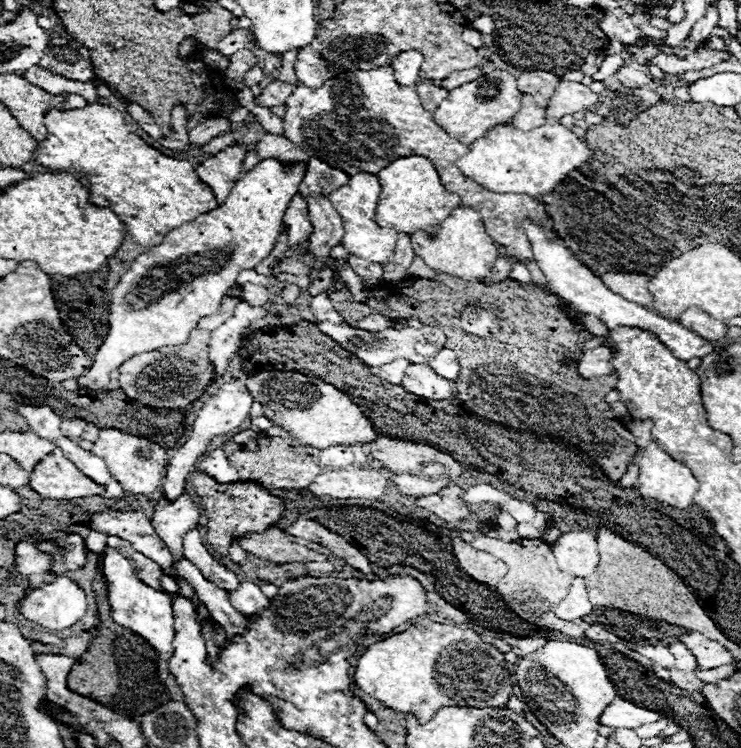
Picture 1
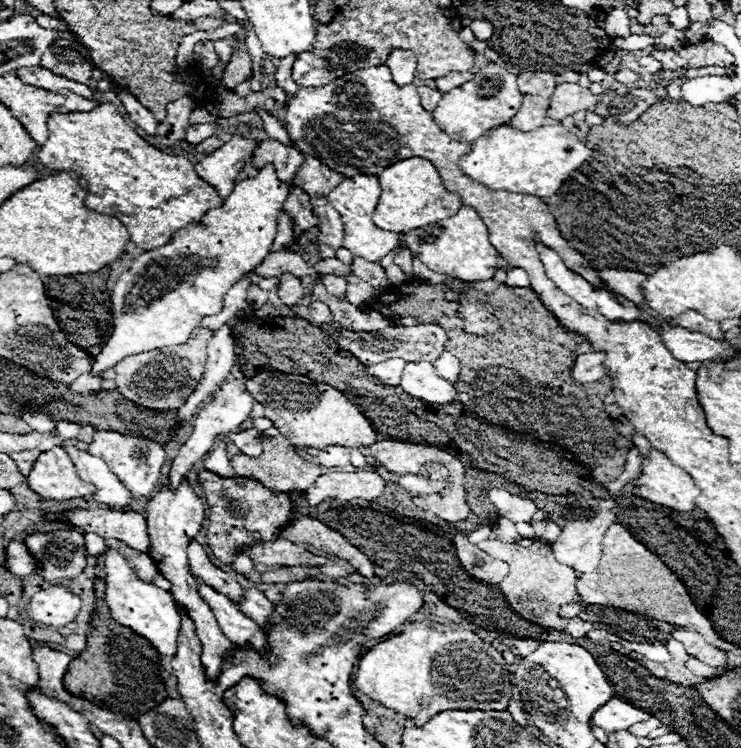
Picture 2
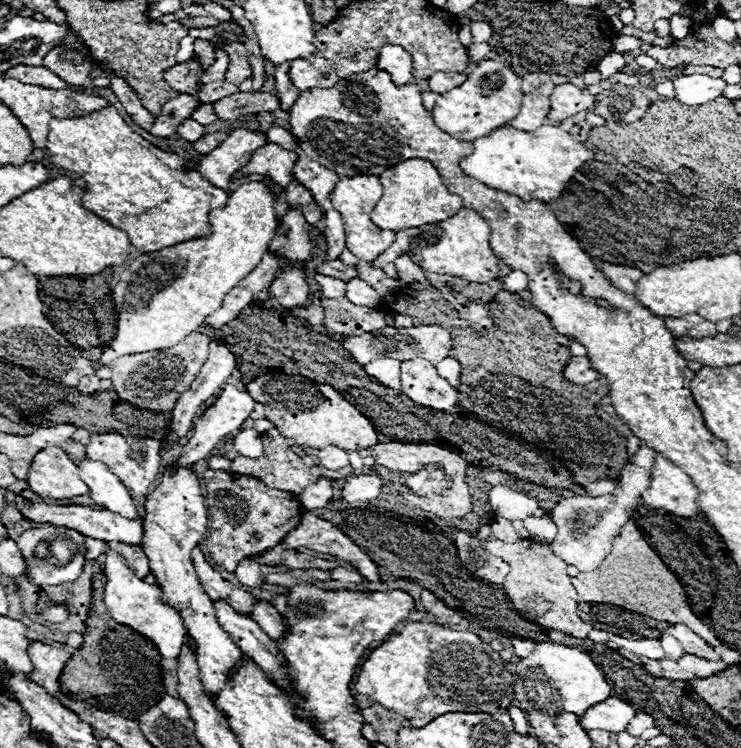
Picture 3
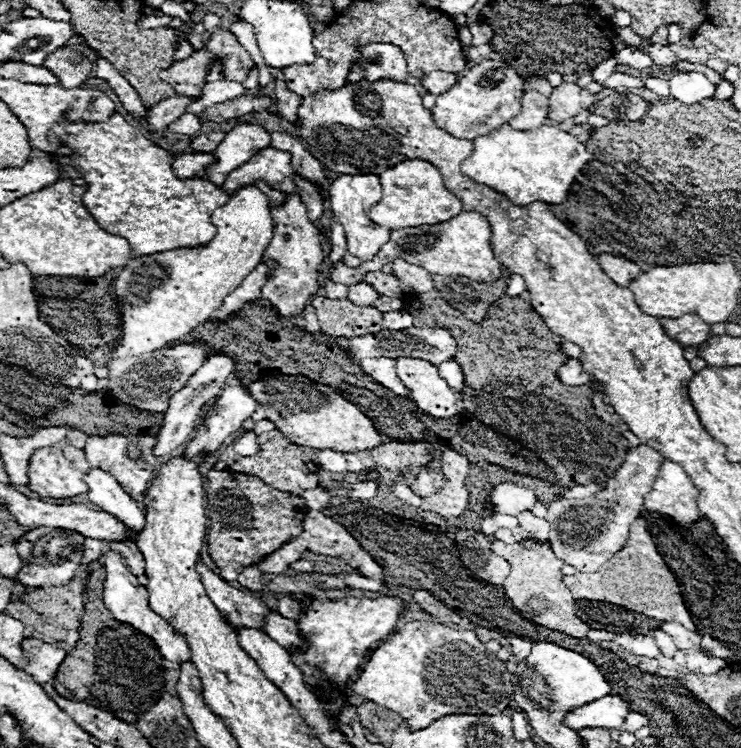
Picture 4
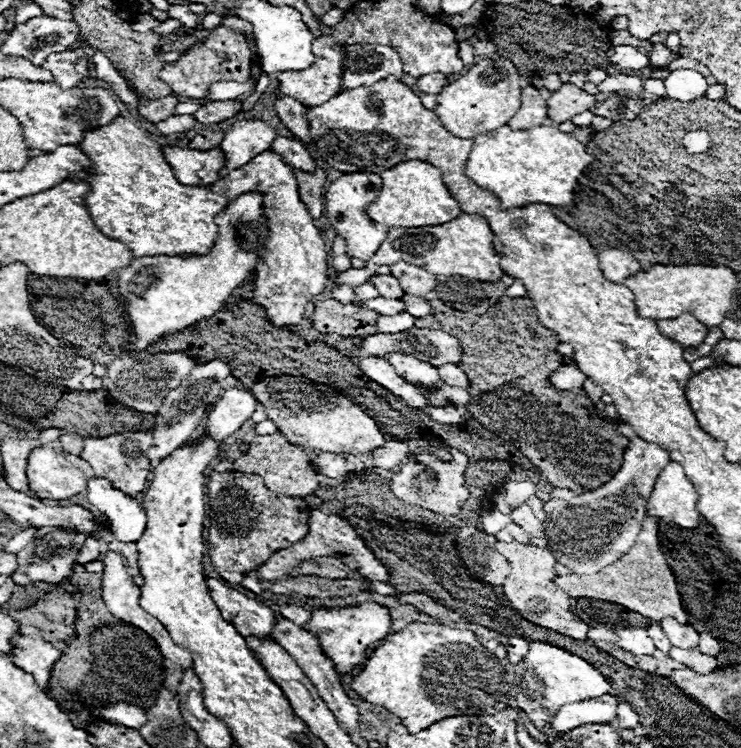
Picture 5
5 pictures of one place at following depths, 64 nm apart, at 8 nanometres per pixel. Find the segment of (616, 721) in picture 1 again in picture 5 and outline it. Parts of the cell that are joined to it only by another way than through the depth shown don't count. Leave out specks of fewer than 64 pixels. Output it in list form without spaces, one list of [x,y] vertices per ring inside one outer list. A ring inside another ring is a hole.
[[[610,694],[564,704],[554,714],[550,726],[554,732],[568,732],[570,728],[578,728],[582,724],[610,724],[612,720],[616,720],[616,706],[618,700]]]

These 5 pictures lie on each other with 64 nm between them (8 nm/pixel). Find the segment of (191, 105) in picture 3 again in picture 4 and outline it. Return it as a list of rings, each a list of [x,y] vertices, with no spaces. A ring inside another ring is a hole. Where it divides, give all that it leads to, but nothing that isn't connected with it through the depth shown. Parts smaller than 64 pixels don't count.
[[[172,96],[160,100],[156,106],[146,108],[146,120],[152,130],[162,132],[170,122],[174,122],[178,116],[184,114],[184,106],[188,106],[192,100],[186,96]]]

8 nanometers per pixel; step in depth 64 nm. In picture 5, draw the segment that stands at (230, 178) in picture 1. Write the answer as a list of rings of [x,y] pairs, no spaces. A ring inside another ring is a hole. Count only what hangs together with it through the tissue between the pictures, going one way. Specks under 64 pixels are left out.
[[[238,120],[236,124],[232,124],[220,144],[226,156],[226,168],[222,170],[220,178],[234,168],[242,168],[242,164],[248,164],[264,150],[270,150],[274,138],[274,128],[270,128],[262,120]]]

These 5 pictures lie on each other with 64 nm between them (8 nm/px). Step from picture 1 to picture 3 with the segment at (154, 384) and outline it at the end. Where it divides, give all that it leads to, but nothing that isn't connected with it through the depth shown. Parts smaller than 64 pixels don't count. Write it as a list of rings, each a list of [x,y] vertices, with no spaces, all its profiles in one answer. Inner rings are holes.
[[[192,332],[186,340],[182,340],[172,348],[118,358],[112,362],[112,386],[122,400],[138,408],[156,410],[156,412],[172,410],[178,396],[186,392],[186,388],[190,388],[190,382],[196,378],[202,364],[206,362],[208,344],[210,338],[206,334]]]

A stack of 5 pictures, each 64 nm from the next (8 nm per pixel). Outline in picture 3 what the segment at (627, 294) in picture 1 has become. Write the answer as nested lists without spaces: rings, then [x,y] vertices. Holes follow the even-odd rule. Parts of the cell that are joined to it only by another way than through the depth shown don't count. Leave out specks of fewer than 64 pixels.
[[[596,260],[598,268],[606,274],[606,278],[616,286],[622,288],[622,292],[630,292],[634,294],[636,288],[636,280],[642,278],[642,272],[638,268],[632,266],[620,266],[620,264],[610,264],[604,260]]]

